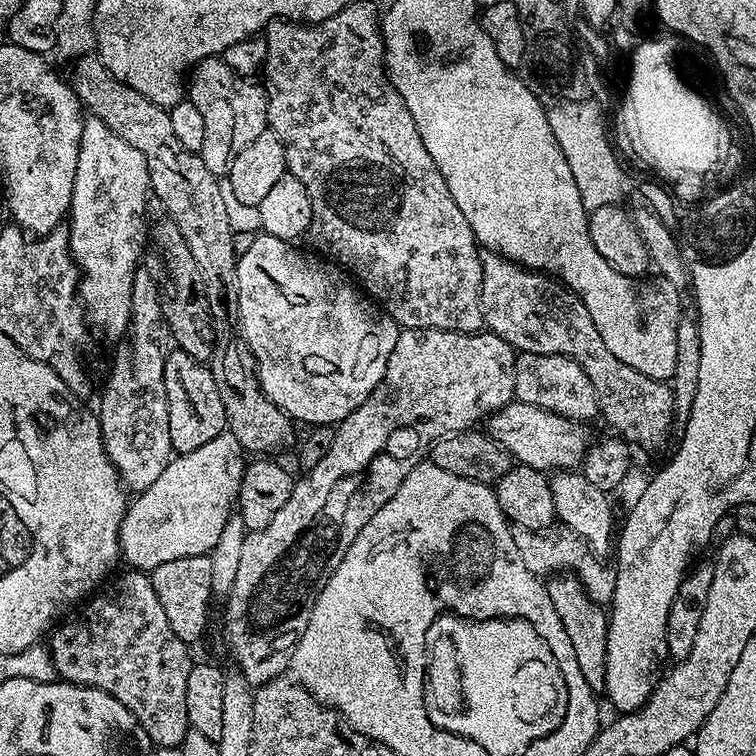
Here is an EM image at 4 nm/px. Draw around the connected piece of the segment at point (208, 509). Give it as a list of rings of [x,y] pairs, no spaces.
[[[227,430],[197,450],[171,458],[157,481],[139,493],[125,509],[119,526],[123,560],[133,569],[151,572],[165,562],[211,552],[232,514],[245,467],[246,453]]]

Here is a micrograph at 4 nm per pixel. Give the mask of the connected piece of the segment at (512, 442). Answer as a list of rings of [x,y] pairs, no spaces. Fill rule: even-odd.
[[[513,398],[486,420],[486,431],[494,442],[508,451],[516,464],[525,464],[545,474],[553,470],[576,470],[588,455],[590,439],[583,423],[567,420],[564,416]]]

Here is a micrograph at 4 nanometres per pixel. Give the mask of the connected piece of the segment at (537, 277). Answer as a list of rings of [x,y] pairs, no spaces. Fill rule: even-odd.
[[[488,254],[481,259],[482,286],[480,287],[480,305],[484,315],[484,328],[493,332],[498,338],[520,352],[534,354],[550,354],[557,352],[559,356],[570,358],[586,370],[586,378],[596,391],[599,415],[609,424],[613,433],[627,440],[629,445],[640,448],[656,448],[668,440],[672,432],[672,424],[676,420],[674,398],[671,387],[665,381],[646,378],[646,374],[638,374],[634,366],[626,366],[626,362],[618,362],[610,350],[606,350],[606,342],[602,342],[602,334],[594,326],[594,318],[590,318],[590,310],[571,288],[564,287],[561,281],[542,272],[533,272],[522,264],[515,264],[504,256]]]

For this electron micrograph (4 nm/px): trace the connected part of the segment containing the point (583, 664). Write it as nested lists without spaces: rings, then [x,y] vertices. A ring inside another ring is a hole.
[[[553,575],[547,581],[548,600],[554,602],[556,617],[564,627],[564,639],[570,642],[572,656],[578,658],[578,670],[582,670],[582,678],[586,678],[586,686],[590,686],[593,693],[600,694],[604,690],[604,675],[606,674],[604,663],[606,662],[609,613],[588,597],[575,575],[562,575],[566,576]]]

